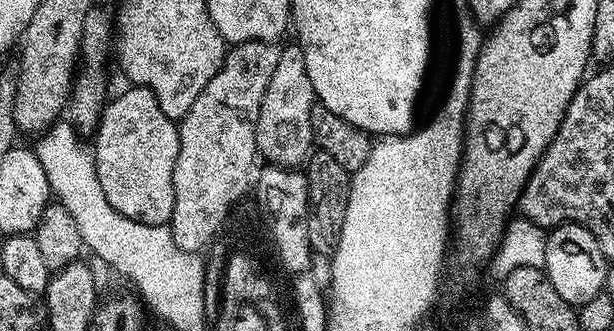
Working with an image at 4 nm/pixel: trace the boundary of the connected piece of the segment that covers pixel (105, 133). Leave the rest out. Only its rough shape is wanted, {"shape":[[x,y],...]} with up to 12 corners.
{"shape":[[147,88],[108,99],[94,140],[109,206],[173,214],[179,126]]}

